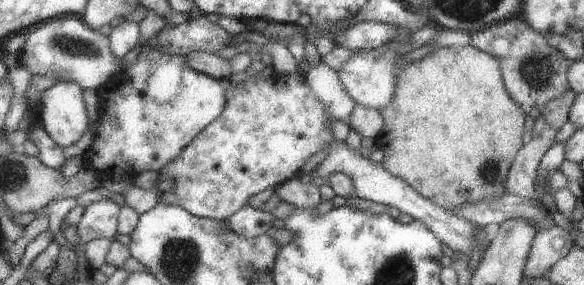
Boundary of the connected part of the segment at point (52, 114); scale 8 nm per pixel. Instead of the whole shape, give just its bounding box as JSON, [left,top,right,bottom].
[39,81,90,148]

